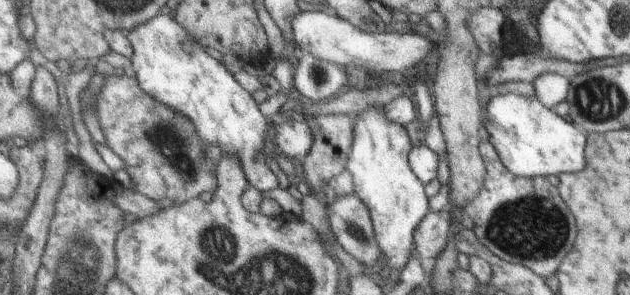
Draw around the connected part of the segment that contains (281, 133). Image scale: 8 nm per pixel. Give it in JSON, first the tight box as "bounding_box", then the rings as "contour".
{"bounding_box":[275,119,315,160],"contour":[[[286,119],[277,122],[275,139],[280,151],[292,160],[303,160],[313,149],[315,135],[310,121],[287,122]]]}

